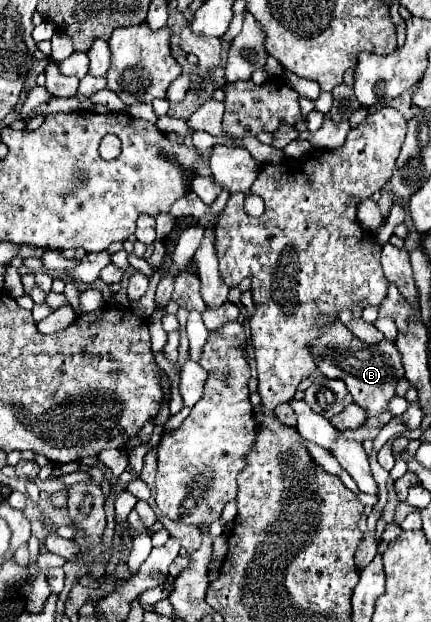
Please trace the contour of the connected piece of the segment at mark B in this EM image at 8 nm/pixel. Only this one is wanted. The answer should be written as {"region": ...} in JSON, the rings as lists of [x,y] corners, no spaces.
{"region":[[[337,318],[321,324],[321,334],[311,344],[309,352],[313,360],[317,360],[317,368],[321,374],[325,374],[327,378],[339,378],[347,384],[353,400],[361,408],[365,408],[367,416],[377,416],[387,410],[387,402],[395,396],[395,384],[403,376],[403,364],[393,342],[381,340],[375,346],[361,344],[361,340],[357,340]]]}

